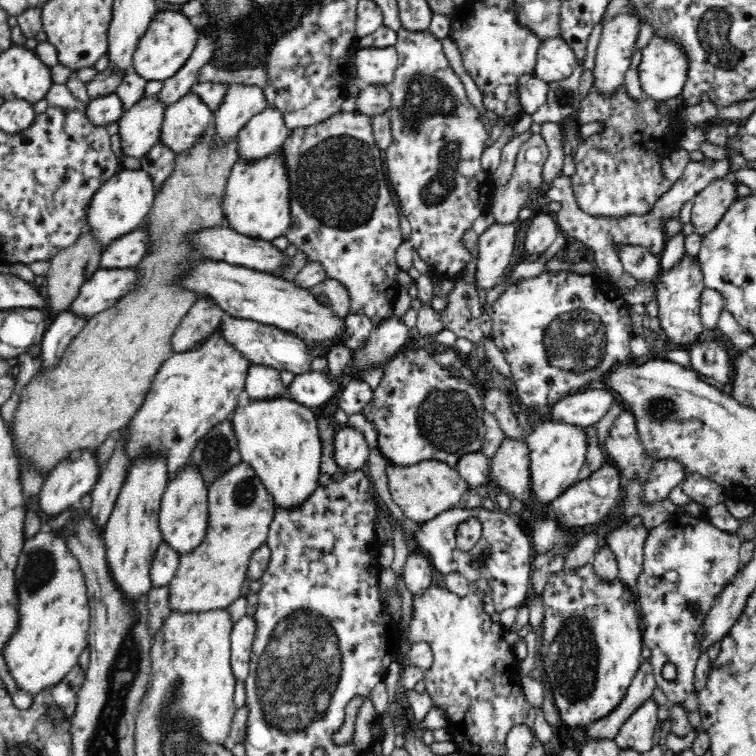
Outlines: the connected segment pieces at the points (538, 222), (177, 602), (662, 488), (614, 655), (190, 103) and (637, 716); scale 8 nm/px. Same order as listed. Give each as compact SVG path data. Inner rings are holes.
M546 210L535 213L527 227L524 247L534 257L544 253L558 234L558 224Z
M241 461L220 473L209 486L209 519L204 540L196 548L181 554L179 568L168 584L172 608L184 612L207 611L232 604L242 594L242 588L249 579L249 565L254 552L266 544L276 507L272 494L250 464Z
M664 458L656 464L654 475L648 480L648 485L642 485L647 502L662 500L674 490L681 487L681 482L687 476L685 464L676 458Z
M593 564L564 568L550 574L541 595L545 612L538 638L539 667L556 703L563 727L586 728L618 706L643 658L648 654L643 639L641 599L636 598L630 585L618 576L610 580L602 579Z
M190 91L177 101L171 102L165 110L160 141L172 147L175 153L187 149L201 132L211 123L213 111L196 92Z
M652 697L645 702L619 726L615 739L620 748L634 748L641 753L651 751L653 732L658 719L658 704Z

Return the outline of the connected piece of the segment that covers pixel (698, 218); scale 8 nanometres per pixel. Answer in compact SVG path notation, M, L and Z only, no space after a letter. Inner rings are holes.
M733 173L714 177L693 199L691 223L694 233L704 236L710 233L724 218L724 214L737 200L741 182Z

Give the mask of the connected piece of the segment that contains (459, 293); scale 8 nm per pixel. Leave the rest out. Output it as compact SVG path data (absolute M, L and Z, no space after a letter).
M466 266L456 278L456 288L448 299L446 312L440 313L440 319L444 322L444 329L454 332L457 337L464 337L474 344L479 343L484 338L484 332L480 328L480 316L482 316L483 296L480 290L463 280Z

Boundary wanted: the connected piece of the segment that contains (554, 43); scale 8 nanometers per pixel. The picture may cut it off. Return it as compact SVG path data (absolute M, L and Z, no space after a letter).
M561 36L548 37L538 47L534 72L550 84L570 77L577 62L574 51Z

